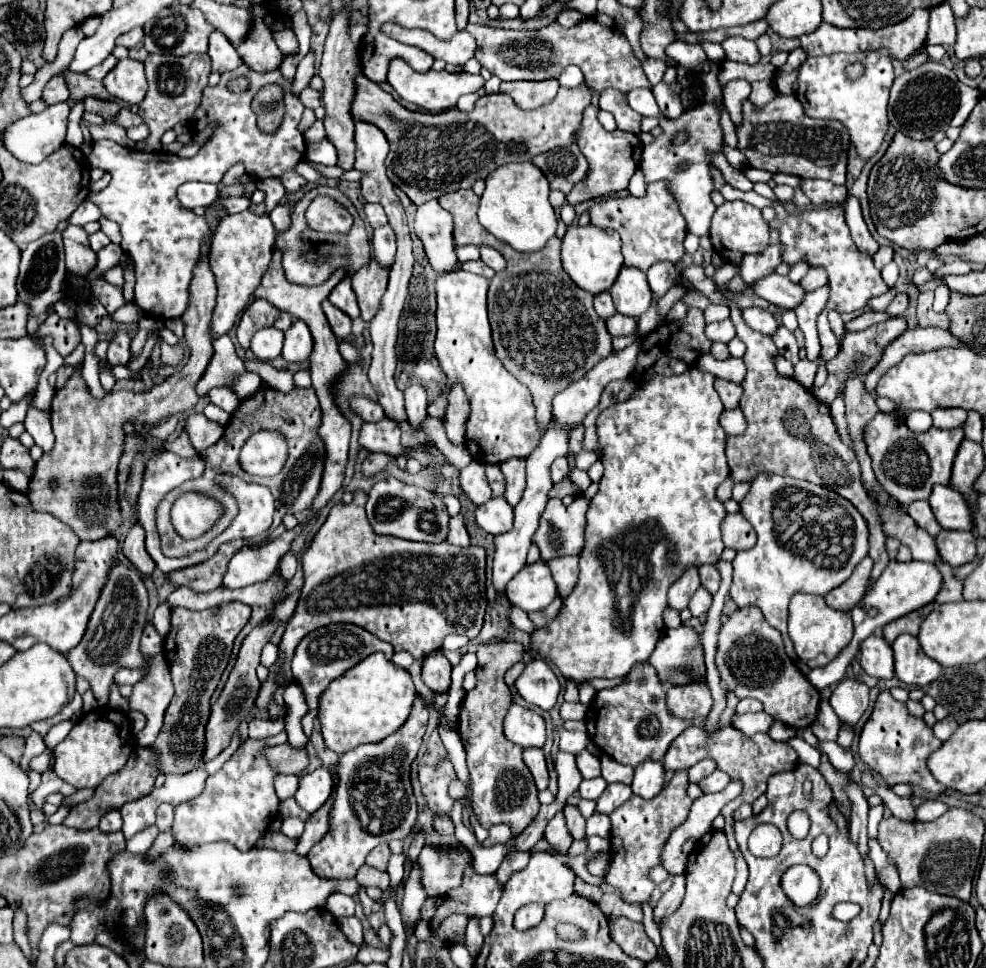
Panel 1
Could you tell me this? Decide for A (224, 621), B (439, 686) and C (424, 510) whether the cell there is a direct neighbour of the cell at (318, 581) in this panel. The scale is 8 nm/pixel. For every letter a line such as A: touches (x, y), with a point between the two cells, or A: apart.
A: apart
B: touches (431, 652)
C: touches (394, 535)

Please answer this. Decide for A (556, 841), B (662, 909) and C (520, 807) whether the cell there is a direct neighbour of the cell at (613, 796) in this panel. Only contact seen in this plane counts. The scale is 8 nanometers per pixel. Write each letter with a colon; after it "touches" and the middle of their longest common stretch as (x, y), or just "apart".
A: apart
B: apart
C: apart

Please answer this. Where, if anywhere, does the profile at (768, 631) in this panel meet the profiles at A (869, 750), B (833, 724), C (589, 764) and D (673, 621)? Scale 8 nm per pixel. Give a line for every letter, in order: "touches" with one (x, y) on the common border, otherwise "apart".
A: apart
B: touches (816, 714)
C: apart
D: apart

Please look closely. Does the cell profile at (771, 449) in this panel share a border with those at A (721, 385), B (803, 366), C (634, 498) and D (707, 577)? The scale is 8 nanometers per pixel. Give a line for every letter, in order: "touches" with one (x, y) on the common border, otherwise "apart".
A: touches (741, 395)
B: touches (800, 383)
C: touches (726, 456)
D: apart

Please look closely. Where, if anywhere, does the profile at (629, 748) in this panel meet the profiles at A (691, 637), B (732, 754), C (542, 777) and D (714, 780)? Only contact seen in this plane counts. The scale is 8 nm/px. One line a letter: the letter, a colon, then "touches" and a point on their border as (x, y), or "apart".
A: touches (656, 673)
B: touches (678, 735)
C: apart
D: apart

